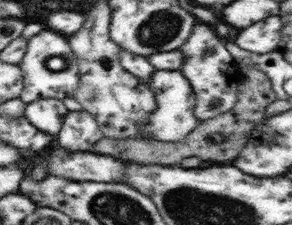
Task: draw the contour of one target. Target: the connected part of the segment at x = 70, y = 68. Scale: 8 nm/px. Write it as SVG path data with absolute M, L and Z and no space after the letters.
M42 31L28 40L26 53L19 63L24 76L24 89L19 98L26 104L39 99L72 97L80 83L79 66L65 34Z

